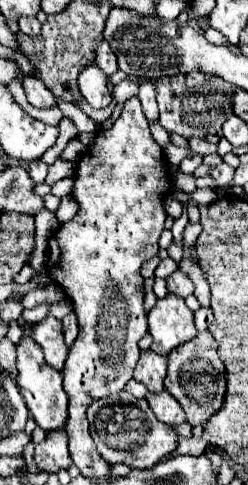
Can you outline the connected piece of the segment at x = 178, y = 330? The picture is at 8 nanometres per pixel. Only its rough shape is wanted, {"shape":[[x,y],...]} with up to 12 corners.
{"shape":[[178,295],[148,313],[150,349],[168,355],[198,333]]}

